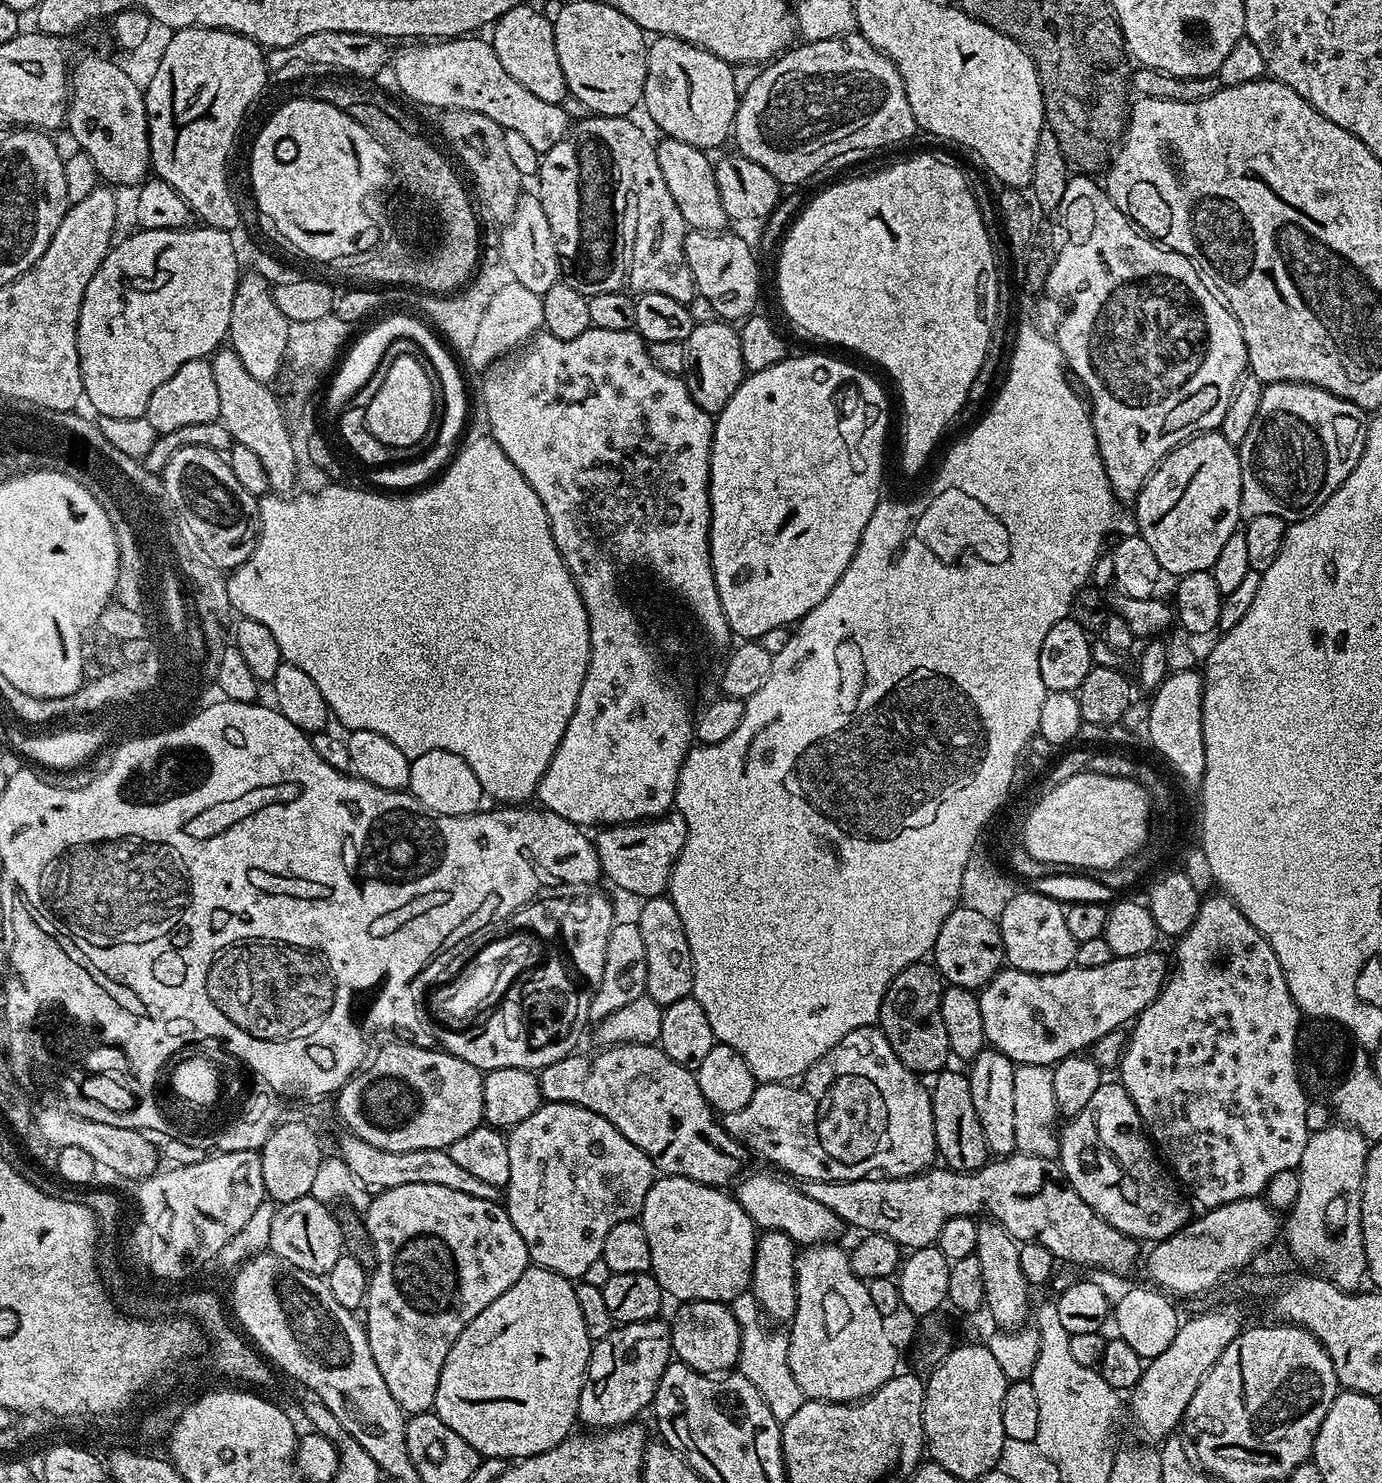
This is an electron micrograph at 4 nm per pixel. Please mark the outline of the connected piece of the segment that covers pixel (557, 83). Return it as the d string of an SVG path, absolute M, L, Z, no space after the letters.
M526 2L522 6L514 6L514 10L506 10L506 14L496 20L491 32L490 43L494 54L498 54L498 62L502 62L506 74L510 74L514 82L526 86L526 90L542 98L542 102L564 103L570 93L566 86L566 74L562 74L562 66L558 62L558 46L554 46L554 30L549 17L544 17Z

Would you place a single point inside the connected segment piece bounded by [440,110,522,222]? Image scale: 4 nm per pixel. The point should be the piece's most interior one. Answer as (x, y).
(479, 142)

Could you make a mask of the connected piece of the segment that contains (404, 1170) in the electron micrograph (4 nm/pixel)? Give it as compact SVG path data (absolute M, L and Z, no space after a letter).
M344 1134L340 1140L339 1155L354 1170L354 1174L369 1190L385 1192L394 1186L447 1186L449 1190L462 1190L462 1194L474 1194L474 1198L486 1198L499 1201L501 1189L490 1186L490 1182L481 1182L474 1178L462 1166L454 1163L454 1158L443 1148L430 1150L378 1150L378 1146L370 1146L362 1138L351 1134Z

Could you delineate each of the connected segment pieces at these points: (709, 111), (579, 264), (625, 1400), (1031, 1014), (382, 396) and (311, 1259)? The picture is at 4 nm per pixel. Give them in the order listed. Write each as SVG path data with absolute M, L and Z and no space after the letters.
M656 36L648 46L648 65L646 66L646 82L644 83L644 98L642 108L648 111L648 116L664 131L663 135L669 140L677 140L678 142L686 142L695 148L703 148L705 150L713 150L719 144L729 143L730 137L734 132L736 122L736 105L738 103L738 93L734 86L733 65L727 64L722 58L718 58L714 54L710 54L706 50L702 50L693 44L687 44L685 40L679 40L673 36Z
M589 114L582 120L577 120L568 129L568 133L550 150L543 153L540 162L538 195L542 202L542 210L546 210L546 222L550 222L550 234L554 234L554 246L560 259L560 275L563 283L574 286L583 296L593 296L603 292L627 292L639 294L642 292L657 292L666 294L666 298L674 298L678 302L689 305L692 297L697 295L696 283L690 274L690 266L684 249L684 233L686 225L682 218L682 210L678 210L670 190L666 186L666 178L662 178L662 170L658 167L656 144L648 141L648 136L628 116L597 116Z
M667 1319L643 1320L637 1324L621 1324L613 1327L606 1338L595 1341L588 1359L588 1372L584 1375L584 1385L580 1395L578 1420L581 1425L589 1424L592 1430L619 1428L622 1424L631 1424L640 1411L647 1409L656 1396L658 1382L673 1359L672 1330Z
M1153 950L1146 954L1134 954L1134 958L1115 957L1110 962L1106 962L1106 966L1097 966L1091 970L1085 968L1077 968L1075 966L1055 972L1054 974L1034 974L1033 972L1023 972L1017 968L1008 966L999 972L984 988L979 989L980 1009L982 1010L982 1026L984 1027L984 1039L991 1047L996 1048L1002 1054L1006 1054L1006 1058L1010 1058L1012 1063L1017 1064L1047 1064L1055 1066L1059 1060L1064 1060L1067 1056L1074 1056L1083 1053L1085 1050L1091 1049L1093 1044L1106 1034L1116 1029L1123 1029L1129 1022L1135 1021L1142 1010L1146 1010L1146 1006L1150 1006L1150 1002L1154 1002L1154 998L1158 998L1158 994L1164 989L1164 981L1170 975L1170 964L1164 961L1164 956L1160 950Z
M396 354L387 377L383 379L378 394L371 399L368 408L364 409L366 426L378 442L386 442L386 446L395 448L416 448L419 440L428 432L428 427L433 427L432 407L434 406L434 394L431 393L430 377L423 369L424 360L419 355L404 356L408 354Z
M309 1194L281 1204L275 1210L277 1212L268 1224L267 1247L290 1266L323 1277L345 1251L343 1232L335 1220L333 1209Z

